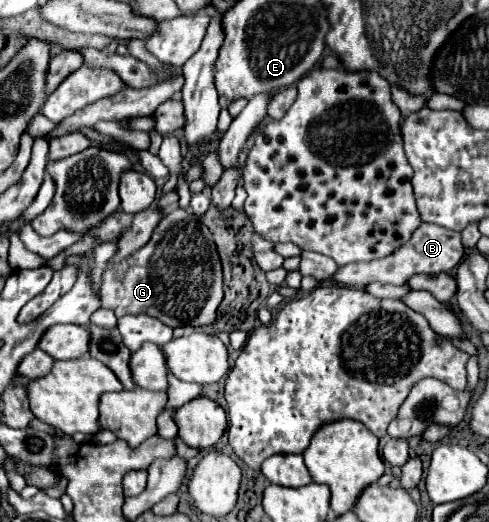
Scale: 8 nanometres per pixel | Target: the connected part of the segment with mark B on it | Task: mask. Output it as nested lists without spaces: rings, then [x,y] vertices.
[[[422,222],[420,228],[410,236],[410,240],[406,244],[402,244],[396,252],[392,252],[392,254],[388,254],[386,258],[380,258],[380,260],[354,262],[354,264],[342,266],[336,272],[334,280],[338,284],[356,286],[356,288],[364,288],[368,282],[384,282],[384,284],[402,286],[414,274],[438,274],[438,272],[451,271],[463,260],[465,254],[460,232],[452,232],[448,228]]]

